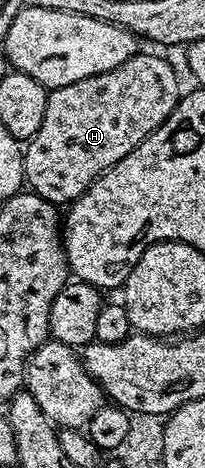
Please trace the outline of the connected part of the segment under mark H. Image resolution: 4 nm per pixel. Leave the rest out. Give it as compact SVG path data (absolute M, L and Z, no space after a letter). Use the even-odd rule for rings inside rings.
M138 51L119 67L67 87L48 90L47 111L39 131L23 149L28 188L58 207L82 197L91 183L123 155L131 155L175 111L183 96L181 81L169 61Z

